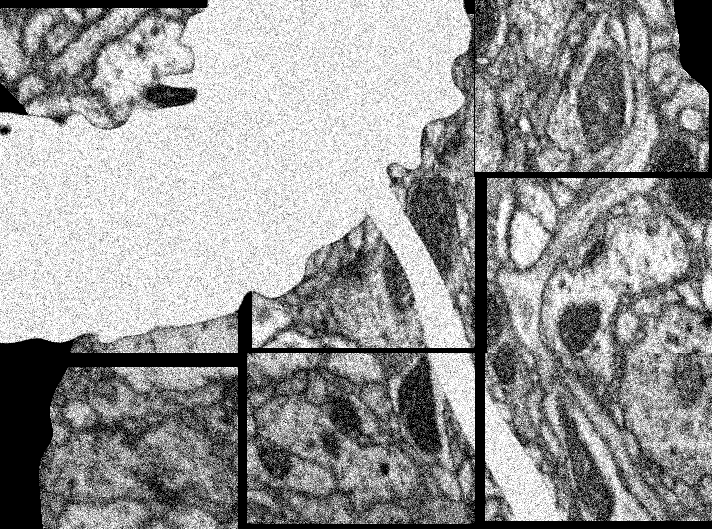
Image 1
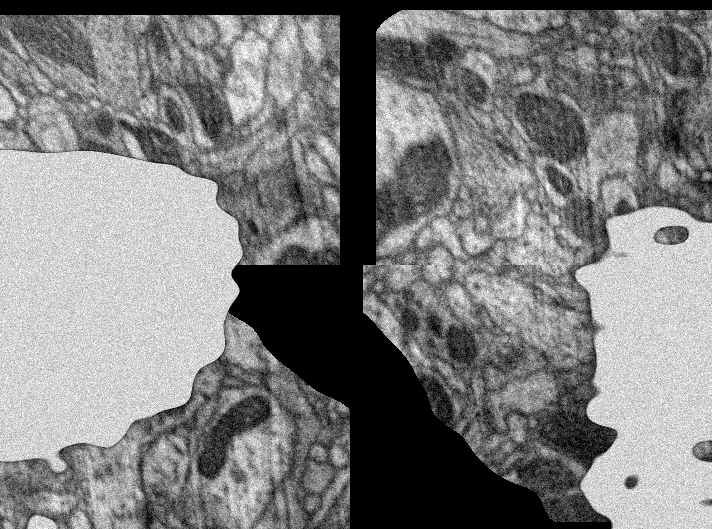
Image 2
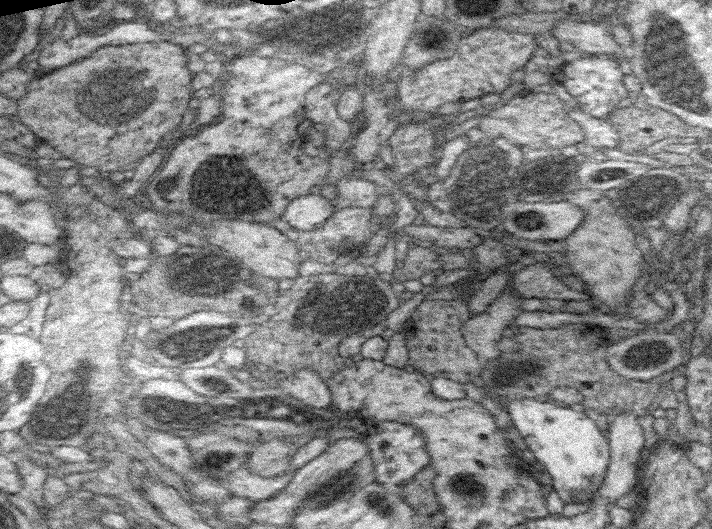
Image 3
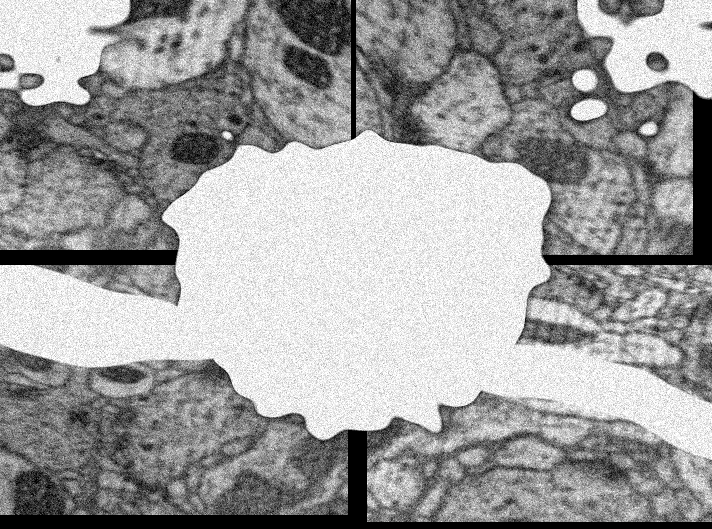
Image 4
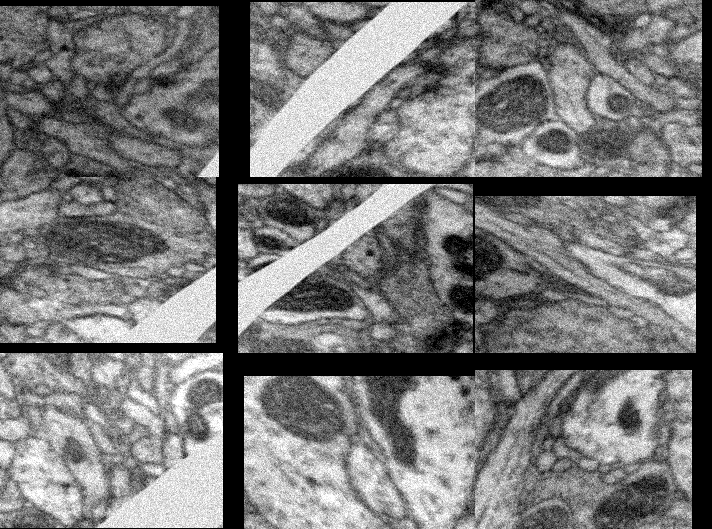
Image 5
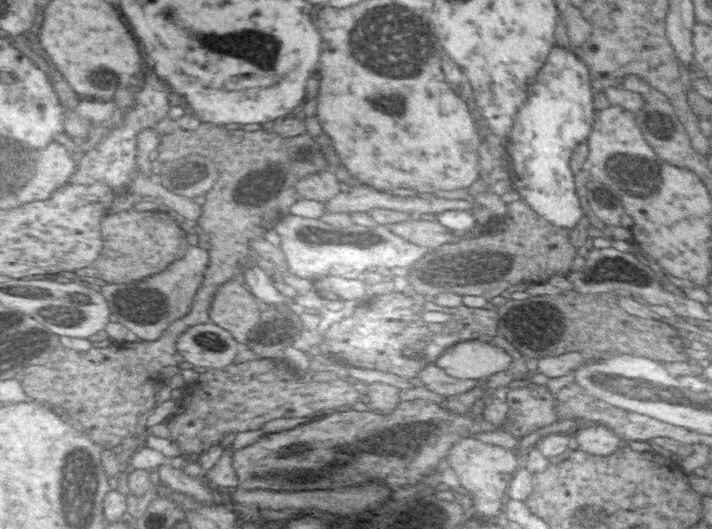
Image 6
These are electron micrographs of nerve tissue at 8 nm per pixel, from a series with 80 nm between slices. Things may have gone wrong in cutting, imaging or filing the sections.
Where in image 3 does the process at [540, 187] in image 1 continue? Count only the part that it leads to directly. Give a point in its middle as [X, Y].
[353, 191]

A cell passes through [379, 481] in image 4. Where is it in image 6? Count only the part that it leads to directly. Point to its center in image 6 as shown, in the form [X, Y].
[485, 472]

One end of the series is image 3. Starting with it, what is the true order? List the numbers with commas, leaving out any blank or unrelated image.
3, 2, 5, 1, 6, 4

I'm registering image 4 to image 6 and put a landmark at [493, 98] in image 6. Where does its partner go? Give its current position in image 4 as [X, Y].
[399, 93]

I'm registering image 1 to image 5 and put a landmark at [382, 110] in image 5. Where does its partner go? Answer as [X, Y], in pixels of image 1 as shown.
[615, 204]

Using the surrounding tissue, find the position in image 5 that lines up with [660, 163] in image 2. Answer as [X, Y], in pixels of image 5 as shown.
[605, 44]

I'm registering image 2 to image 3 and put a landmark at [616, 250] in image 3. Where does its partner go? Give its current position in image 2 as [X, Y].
[612, 133]

